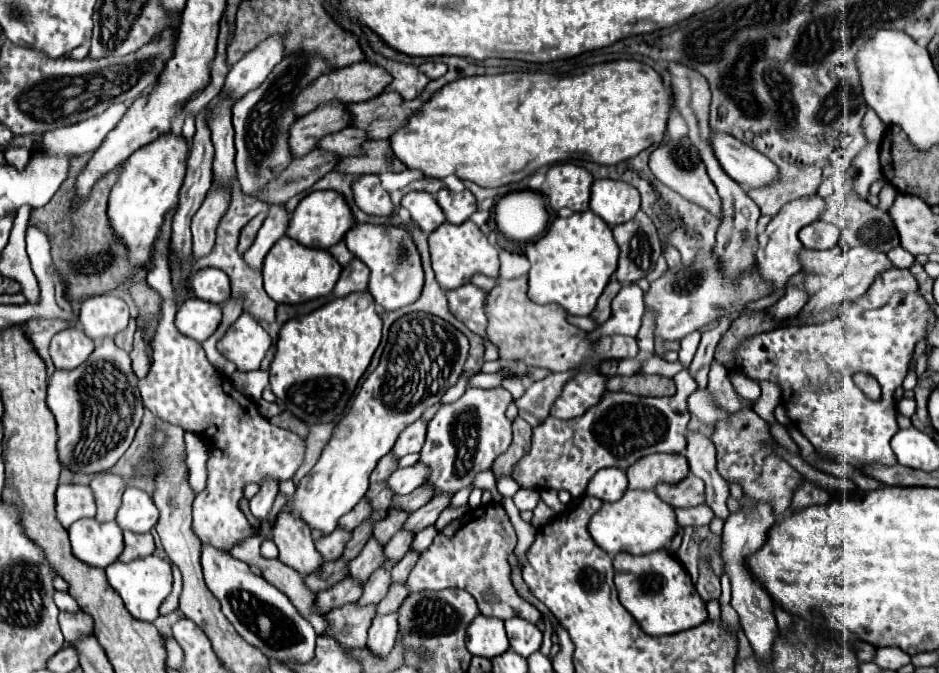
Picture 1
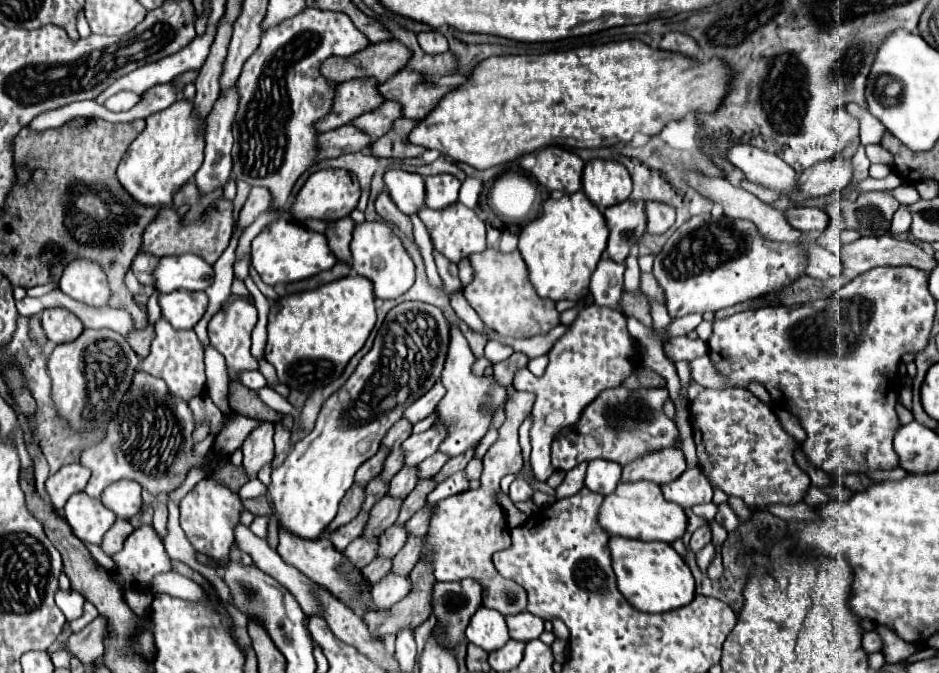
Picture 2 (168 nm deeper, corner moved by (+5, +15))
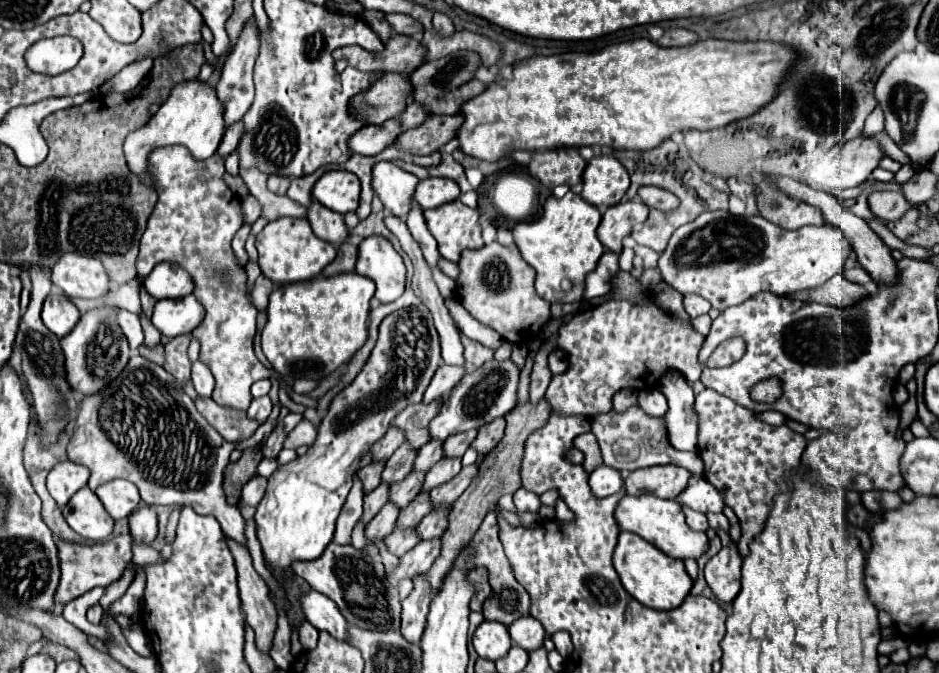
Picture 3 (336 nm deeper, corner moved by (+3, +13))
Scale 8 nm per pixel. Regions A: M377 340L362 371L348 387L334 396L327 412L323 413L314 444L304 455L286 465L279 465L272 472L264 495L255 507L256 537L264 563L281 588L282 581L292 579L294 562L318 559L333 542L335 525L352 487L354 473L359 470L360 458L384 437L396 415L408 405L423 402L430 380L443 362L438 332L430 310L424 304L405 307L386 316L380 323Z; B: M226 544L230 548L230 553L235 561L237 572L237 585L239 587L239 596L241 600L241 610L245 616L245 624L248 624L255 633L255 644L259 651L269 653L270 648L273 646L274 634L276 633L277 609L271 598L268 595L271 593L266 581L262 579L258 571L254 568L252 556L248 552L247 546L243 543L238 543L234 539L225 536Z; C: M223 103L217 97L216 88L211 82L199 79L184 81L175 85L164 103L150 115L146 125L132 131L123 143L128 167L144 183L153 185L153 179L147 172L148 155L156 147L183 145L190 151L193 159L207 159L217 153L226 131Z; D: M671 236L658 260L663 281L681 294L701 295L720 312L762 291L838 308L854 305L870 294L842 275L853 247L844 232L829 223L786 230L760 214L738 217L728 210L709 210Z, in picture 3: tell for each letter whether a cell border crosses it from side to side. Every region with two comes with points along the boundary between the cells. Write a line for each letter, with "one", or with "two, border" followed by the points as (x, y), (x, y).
A: one
B: one
C: one
D: two, border (841, 274), (836, 273), (818, 286), (800, 289), (790, 295)

